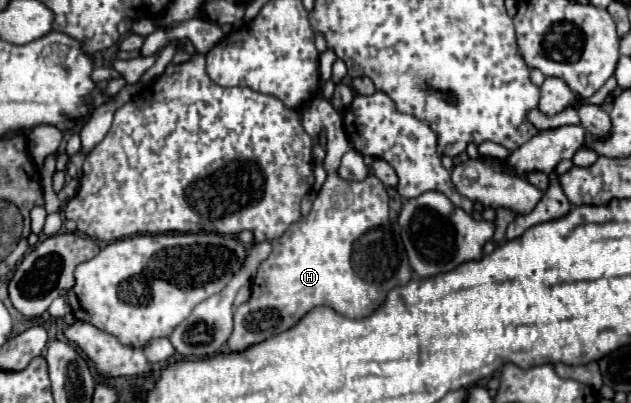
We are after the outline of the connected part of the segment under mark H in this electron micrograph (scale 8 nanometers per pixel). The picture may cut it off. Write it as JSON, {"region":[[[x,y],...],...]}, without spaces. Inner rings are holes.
{"region":[[[316,97],[310,103],[310,107],[302,113],[302,125],[306,133],[312,136],[318,135],[322,130],[326,131],[326,139],[328,139],[326,159],[324,159],[326,181],[312,205],[310,215],[302,217],[300,223],[294,223],[292,227],[288,227],[288,231],[282,237],[270,241],[272,253],[260,265],[258,275],[252,281],[250,301],[246,301],[234,311],[234,331],[228,339],[230,353],[240,353],[252,345],[258,345],[274,335],[280,335],[292,329],[314,307],[322,307],[322,305],[332,307],[336,313],[348,319],[368,317],[384,303],[392,287],[404,285],[412,277],[406,251],[396,245],[396,237],[390,227],[390,219],[388,219],[390,199],[388,199],[386,187],[372,173],[368,175],[366,181],[344,181],[338,175],[340,157],[350,149],[342,115],[334,109],[334,105],[328,99]]]}

